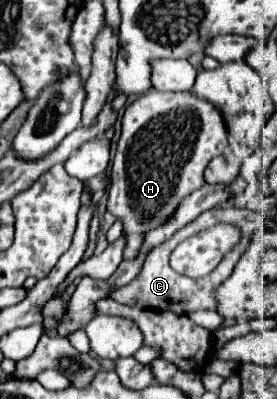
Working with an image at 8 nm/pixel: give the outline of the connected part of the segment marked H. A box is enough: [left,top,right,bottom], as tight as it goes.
[107,90,227,260]

